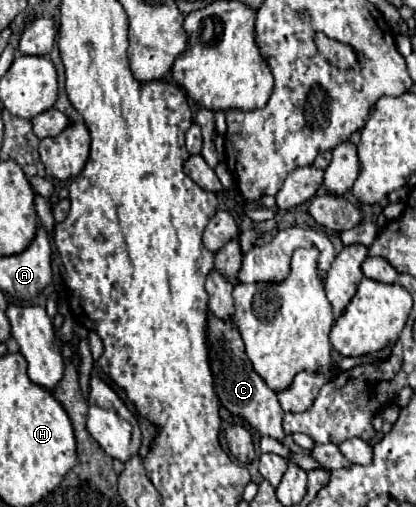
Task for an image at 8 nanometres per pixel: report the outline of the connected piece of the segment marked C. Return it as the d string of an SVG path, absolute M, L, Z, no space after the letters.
M208 315L208 343L210 343L210 367L214 373L214 389L220 397L220 403L230 413L242 417L250 427L260 431L260 435L268 435L284 443L286 439L282 427L284 411L276 399L276 391L272 391L250 365L234 321L218 321L216 317Z

